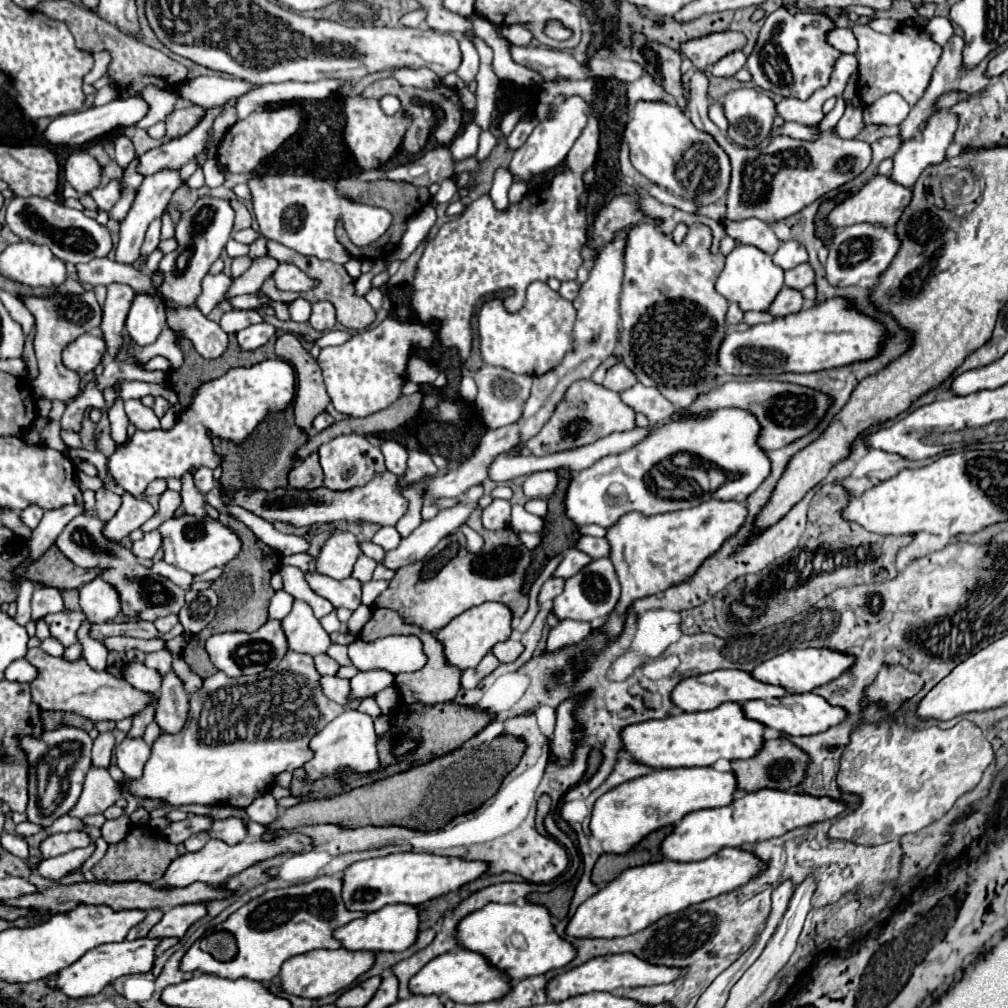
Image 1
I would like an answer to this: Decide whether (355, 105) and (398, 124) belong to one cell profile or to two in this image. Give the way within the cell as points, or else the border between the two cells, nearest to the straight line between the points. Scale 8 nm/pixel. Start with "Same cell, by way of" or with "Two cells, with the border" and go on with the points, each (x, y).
Same cell, by way of (392, 121)

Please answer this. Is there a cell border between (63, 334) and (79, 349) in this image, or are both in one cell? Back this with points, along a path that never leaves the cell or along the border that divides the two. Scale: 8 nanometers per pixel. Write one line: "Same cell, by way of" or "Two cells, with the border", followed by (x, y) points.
Two cells, with the border (83, 377), (64, 366), (61, 359), (62, 352), (68, 344), (74, 342), (82, 334), (99, 332)

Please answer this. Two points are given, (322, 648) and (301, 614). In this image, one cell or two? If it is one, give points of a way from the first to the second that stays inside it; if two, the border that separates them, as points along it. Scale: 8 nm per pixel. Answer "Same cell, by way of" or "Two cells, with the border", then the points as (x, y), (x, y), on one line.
Same cell, by way of (311, 631)

